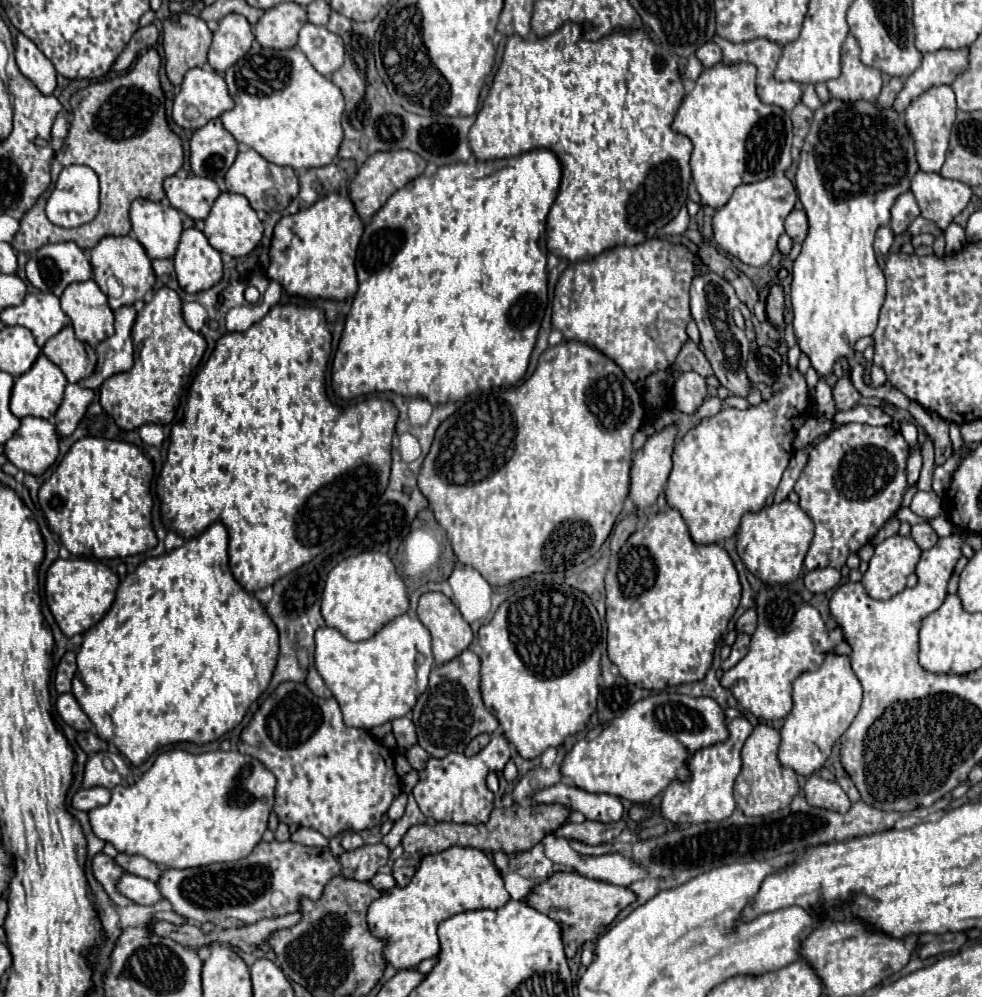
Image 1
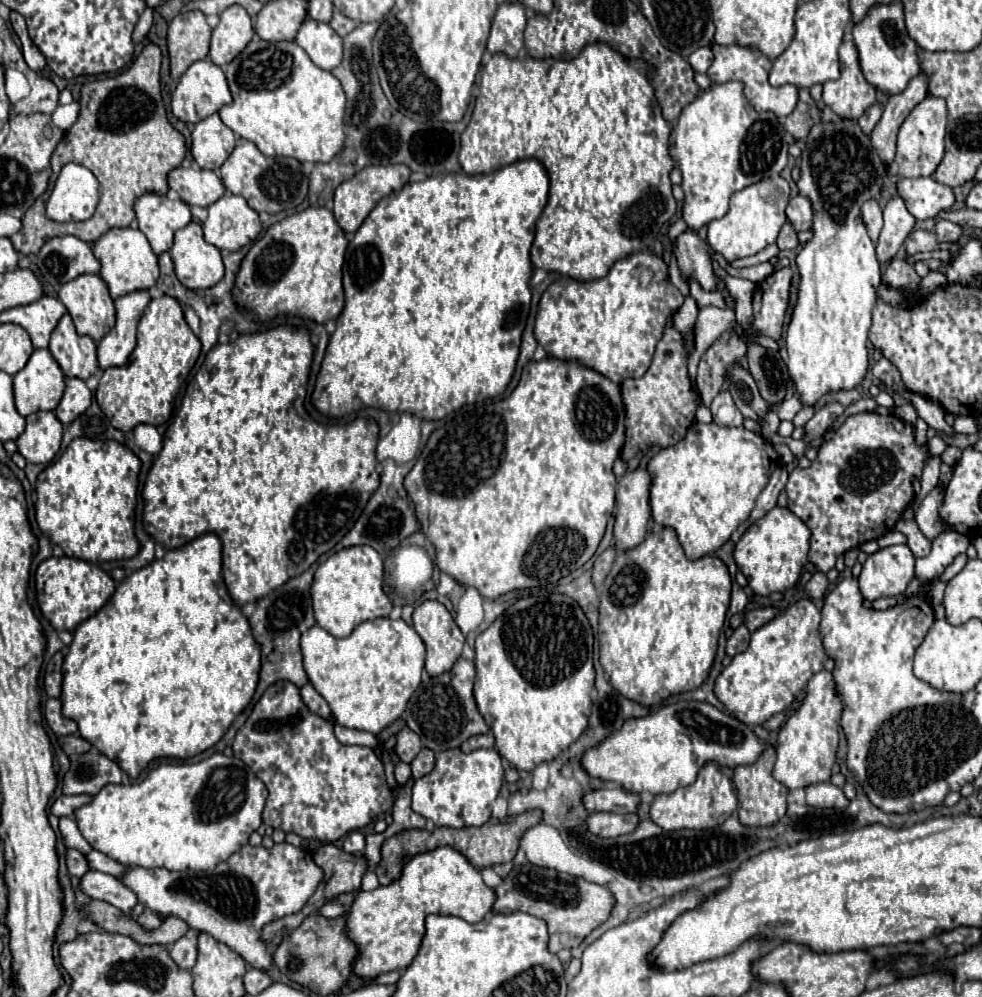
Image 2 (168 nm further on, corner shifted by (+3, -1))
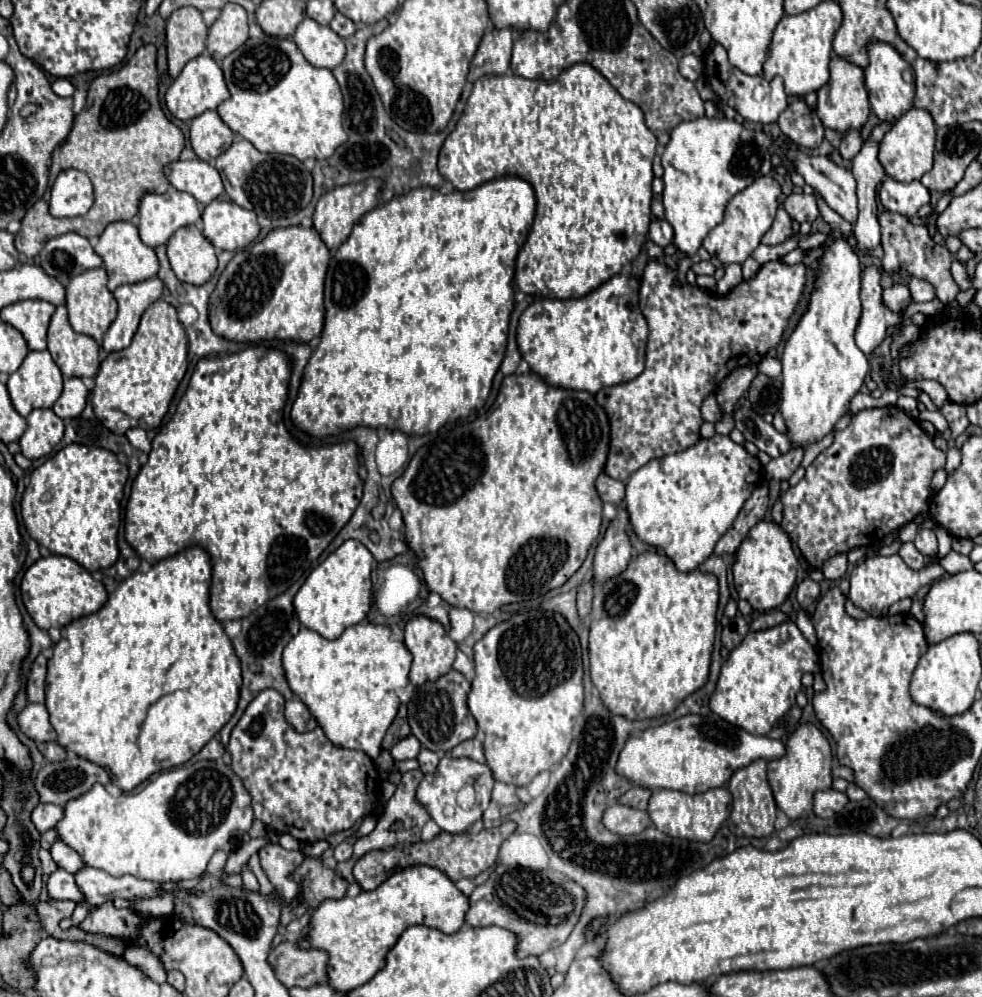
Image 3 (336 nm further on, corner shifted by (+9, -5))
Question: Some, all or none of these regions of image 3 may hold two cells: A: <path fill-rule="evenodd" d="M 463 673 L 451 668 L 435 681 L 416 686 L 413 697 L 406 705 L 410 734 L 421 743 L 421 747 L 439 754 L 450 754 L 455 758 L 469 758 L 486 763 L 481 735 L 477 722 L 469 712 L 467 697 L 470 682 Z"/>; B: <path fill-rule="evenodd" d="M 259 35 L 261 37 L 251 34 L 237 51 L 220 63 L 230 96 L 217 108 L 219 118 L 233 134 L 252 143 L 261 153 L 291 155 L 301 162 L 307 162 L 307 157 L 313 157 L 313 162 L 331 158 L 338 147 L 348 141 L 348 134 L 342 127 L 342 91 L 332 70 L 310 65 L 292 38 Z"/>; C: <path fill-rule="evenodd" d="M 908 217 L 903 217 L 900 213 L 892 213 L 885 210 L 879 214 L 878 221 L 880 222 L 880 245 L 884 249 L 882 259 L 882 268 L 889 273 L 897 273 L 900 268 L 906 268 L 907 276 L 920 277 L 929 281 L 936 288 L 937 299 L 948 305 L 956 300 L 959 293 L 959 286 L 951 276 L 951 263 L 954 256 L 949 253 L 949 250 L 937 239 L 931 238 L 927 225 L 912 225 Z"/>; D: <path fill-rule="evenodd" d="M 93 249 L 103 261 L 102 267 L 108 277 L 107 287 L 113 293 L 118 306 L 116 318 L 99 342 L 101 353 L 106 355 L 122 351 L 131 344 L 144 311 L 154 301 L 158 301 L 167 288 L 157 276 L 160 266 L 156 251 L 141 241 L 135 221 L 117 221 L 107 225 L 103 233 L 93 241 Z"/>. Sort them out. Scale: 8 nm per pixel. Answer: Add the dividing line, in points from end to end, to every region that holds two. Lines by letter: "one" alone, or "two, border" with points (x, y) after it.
A: two, border (479, 735), (459, 742), (450, 753)
B: one
C: one
D: two, border (156, 276), (151, 276), (139, 282), (121, 284), (111, 291)

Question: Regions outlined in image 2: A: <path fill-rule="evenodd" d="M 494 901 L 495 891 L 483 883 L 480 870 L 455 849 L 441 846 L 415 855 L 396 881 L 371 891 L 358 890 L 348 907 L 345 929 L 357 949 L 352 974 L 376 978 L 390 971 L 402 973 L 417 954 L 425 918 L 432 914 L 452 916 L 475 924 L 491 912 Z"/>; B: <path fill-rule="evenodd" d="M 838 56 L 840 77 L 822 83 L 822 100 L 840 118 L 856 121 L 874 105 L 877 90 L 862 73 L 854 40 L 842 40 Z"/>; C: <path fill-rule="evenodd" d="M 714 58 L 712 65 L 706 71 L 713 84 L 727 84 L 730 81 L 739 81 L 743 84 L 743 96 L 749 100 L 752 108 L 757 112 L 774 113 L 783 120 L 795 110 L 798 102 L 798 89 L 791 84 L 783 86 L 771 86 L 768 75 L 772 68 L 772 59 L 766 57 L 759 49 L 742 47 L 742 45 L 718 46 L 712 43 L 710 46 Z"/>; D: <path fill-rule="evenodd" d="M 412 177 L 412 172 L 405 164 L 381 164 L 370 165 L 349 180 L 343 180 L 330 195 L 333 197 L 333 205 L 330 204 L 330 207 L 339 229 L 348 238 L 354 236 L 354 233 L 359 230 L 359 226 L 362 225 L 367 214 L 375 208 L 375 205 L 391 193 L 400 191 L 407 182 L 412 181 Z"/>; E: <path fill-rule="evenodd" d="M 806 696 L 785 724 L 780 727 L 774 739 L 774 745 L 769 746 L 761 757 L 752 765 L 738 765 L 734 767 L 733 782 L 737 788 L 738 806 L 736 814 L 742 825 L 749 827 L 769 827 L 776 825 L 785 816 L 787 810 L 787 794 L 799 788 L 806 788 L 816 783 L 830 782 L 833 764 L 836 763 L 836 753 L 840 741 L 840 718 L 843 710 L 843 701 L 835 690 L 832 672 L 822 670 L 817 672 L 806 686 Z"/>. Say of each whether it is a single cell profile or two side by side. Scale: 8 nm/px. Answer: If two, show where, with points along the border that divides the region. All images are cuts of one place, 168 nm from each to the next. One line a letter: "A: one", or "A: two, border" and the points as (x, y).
A: one
B: one
C: one
D: one
E: two, border (774, 744), (775, 759), (771, 773), (788, 790)

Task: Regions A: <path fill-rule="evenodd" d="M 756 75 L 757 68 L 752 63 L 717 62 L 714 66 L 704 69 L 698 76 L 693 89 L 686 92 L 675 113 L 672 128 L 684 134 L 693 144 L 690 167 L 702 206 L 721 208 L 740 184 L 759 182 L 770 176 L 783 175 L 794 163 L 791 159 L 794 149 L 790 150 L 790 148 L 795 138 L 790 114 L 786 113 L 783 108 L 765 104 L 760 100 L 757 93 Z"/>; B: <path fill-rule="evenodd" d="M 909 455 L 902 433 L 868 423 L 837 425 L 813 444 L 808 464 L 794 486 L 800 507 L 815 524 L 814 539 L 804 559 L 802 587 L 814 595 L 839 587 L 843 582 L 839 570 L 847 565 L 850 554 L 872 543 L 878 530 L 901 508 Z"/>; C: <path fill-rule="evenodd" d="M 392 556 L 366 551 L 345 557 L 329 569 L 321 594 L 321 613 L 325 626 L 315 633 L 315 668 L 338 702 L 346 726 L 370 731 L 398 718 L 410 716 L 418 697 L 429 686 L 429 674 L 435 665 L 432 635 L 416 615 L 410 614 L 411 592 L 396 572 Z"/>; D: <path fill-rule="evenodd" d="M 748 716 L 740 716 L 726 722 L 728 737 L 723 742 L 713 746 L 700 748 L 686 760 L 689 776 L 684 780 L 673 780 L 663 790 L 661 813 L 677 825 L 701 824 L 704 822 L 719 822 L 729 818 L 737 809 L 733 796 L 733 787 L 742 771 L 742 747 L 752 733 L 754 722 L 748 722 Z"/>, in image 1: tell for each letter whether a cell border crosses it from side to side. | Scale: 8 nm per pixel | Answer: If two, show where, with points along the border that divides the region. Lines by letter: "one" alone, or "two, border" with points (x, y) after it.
A: one
B: two, border (838, 570), (835, 567), (826, 566), (804, 571)
C: two, border (409, 612), (397, 615), (368, 639), (360, 641), (353, 641), (335, 627), (325, 625)
D: one

